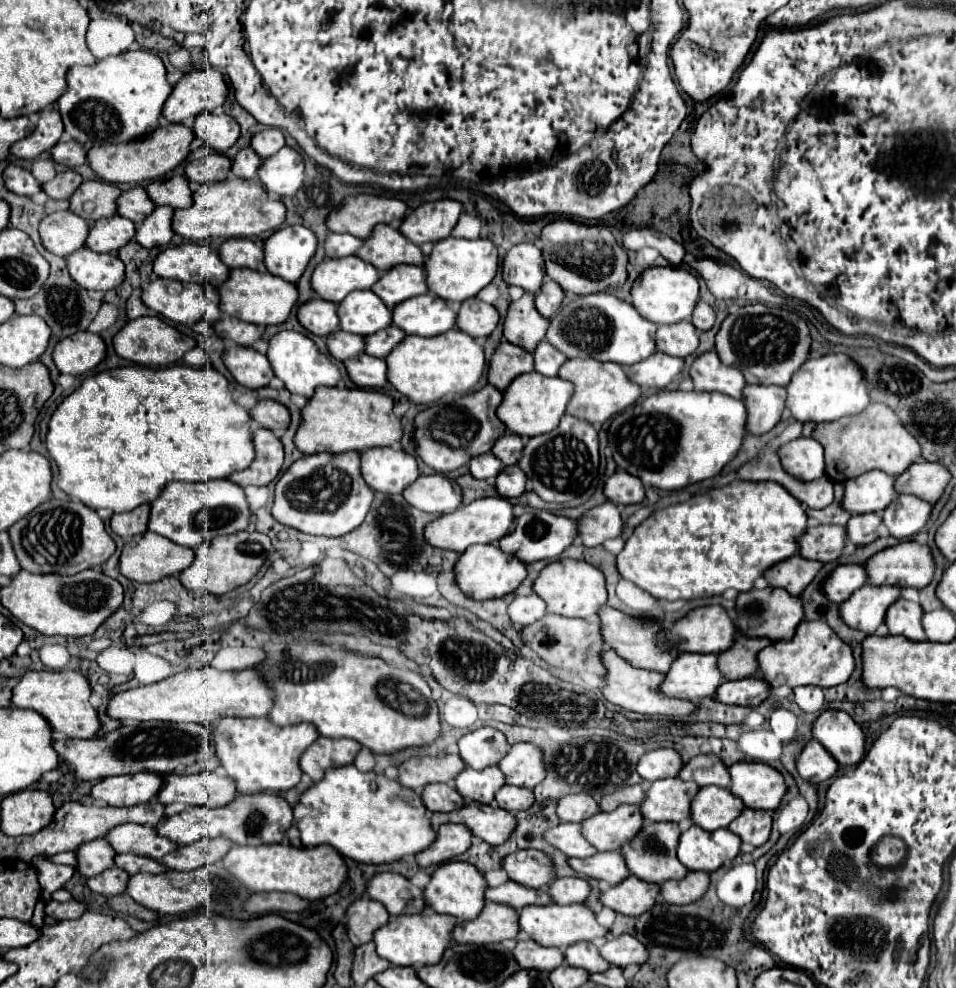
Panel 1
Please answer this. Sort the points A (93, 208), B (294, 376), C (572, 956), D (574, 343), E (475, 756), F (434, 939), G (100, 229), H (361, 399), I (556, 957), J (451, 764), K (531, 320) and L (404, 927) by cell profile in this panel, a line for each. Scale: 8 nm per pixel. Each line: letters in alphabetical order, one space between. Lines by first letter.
A
B
C
D
E
F L
G
H
I
J
K

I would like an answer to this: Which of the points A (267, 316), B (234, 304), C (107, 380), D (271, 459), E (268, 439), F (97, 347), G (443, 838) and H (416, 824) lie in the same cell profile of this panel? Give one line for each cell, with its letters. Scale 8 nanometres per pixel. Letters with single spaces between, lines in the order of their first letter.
A B
C
D E
F
G
H

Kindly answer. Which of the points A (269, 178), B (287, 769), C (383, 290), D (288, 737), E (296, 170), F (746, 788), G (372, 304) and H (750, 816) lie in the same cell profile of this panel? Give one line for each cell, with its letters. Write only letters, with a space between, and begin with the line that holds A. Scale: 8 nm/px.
A E
B D
C
F
G
H

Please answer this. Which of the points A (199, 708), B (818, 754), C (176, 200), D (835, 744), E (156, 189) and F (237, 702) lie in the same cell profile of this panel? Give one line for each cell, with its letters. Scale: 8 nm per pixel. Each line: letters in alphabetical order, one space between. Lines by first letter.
A F
B
C E
D

